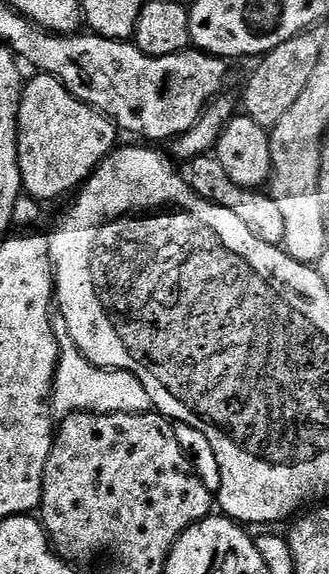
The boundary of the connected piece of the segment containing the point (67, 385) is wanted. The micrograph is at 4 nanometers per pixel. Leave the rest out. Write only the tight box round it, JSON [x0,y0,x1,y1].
[52,333,152,417]

